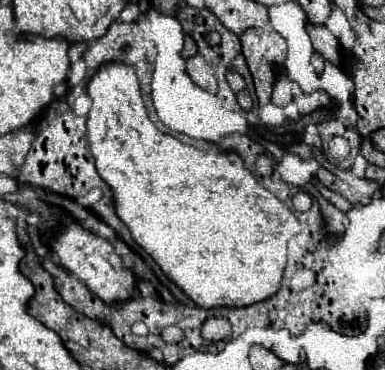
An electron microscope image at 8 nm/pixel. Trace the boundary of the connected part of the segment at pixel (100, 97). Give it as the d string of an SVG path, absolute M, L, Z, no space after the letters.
M106 60L102 62L96 72L90 76L86 90L92 98L92 108L88 114L88 130L86 130L86 138L88 138L88 150L96 160L96 170L100 174L100 178L110 186L112 192L112 202L114 202L114 210L116 216L130 228L130 234L134 238L134 242L144 248L154 262L160 266L160 270L178 286L182 288L200 308L212 308L212 306L232 306L232 308L242 308L242 306L252 306L258 302L264 302L272 296L276 296L280 292L282 286L282 278L284 278L284 268L286 268L286 246L288 240L294 236L294 230L300 228L300 220L296 218L296 214L282 204L268 188L264 188L256 176L244 166L242 156L236 150L200 150L194 148L190 144L184 144L182 140L164 134L156 128L156 124L150 120L144 100L142 100L142 92L140 92L140 82L136 76L136 70L126 64L126 62L118 62L118 60Z

